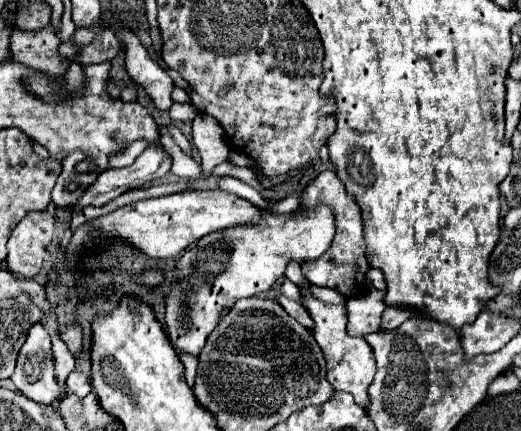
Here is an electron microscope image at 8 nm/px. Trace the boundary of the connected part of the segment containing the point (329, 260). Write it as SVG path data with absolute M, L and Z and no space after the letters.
M325 170L321 172L311 184L305 186L303 194L301 194L301 208L315 208L319 204L325 204L333 210L335 214L335 238L329 246L329 250L315 258L315 260L305 260L301 262L301 270L305 274L305 278L317 286L327 286L327 288L335 288L339 290L343 296L351 298L357 296L365 290L365 276L369 272L369 262L365 258L365 240L363 240L363 218L361 218L361 208L355 204L357 200L353 196L349 196L349 192L345 190L343 182L337 178L337 174L333 170Z

